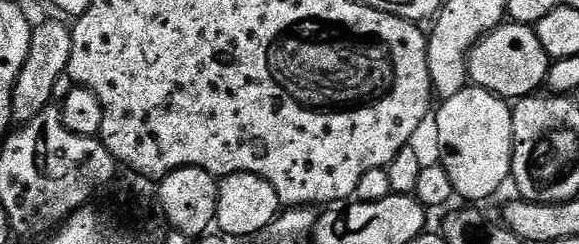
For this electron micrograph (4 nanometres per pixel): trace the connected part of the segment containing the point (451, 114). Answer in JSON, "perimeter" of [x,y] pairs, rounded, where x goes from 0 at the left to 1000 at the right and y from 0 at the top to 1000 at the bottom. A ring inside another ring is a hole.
{"perimeter":[[[805,348],[786,398],[767,410],[753,443],[755,602],[762,615],[760,680],[779,725],[782,779],[817,840],[831,840],[870,750],[881,746],[886,709],[886,439],[862,389],[850,389],[841,365]]]}

